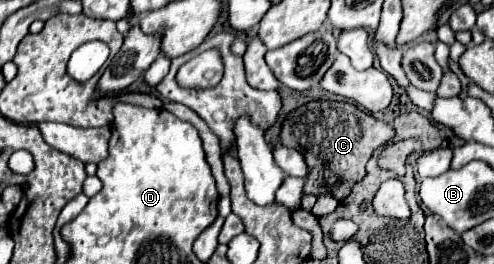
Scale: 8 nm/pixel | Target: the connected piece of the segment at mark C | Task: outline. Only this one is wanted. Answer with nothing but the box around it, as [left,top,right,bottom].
[280,100,394,200]

